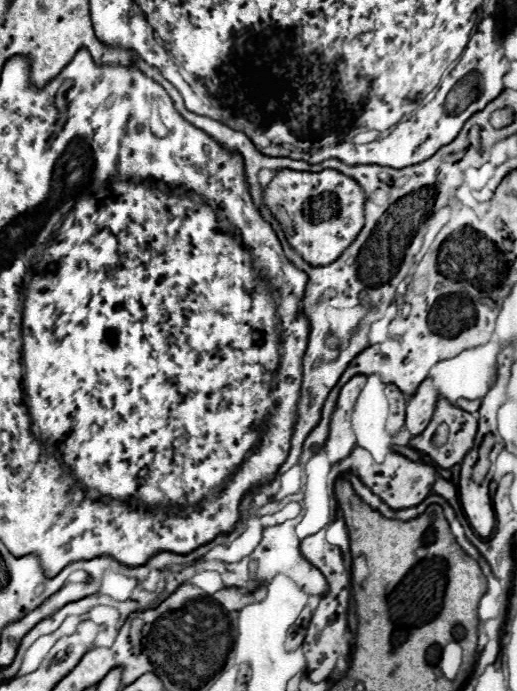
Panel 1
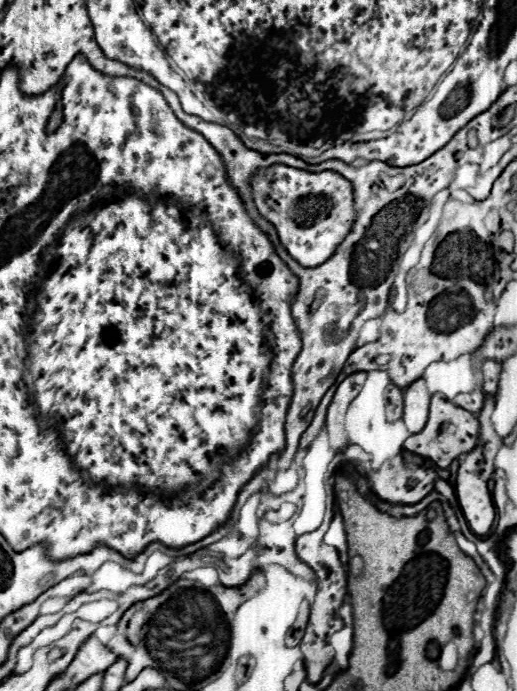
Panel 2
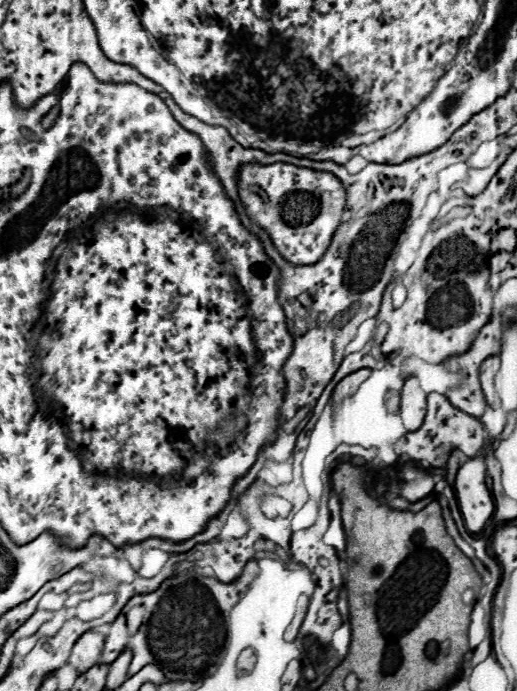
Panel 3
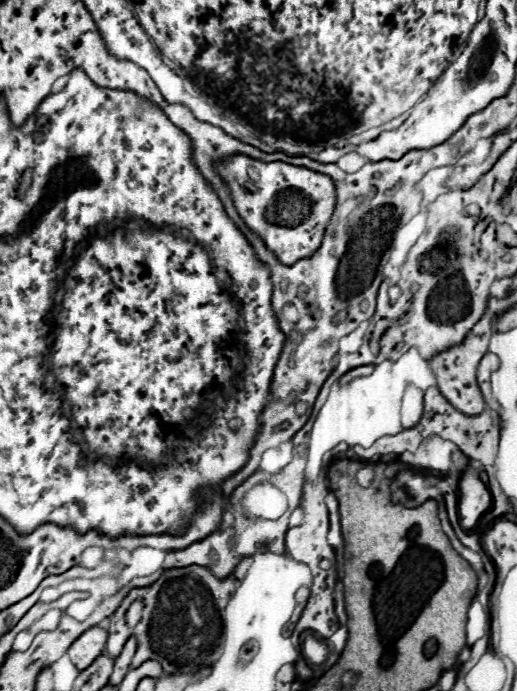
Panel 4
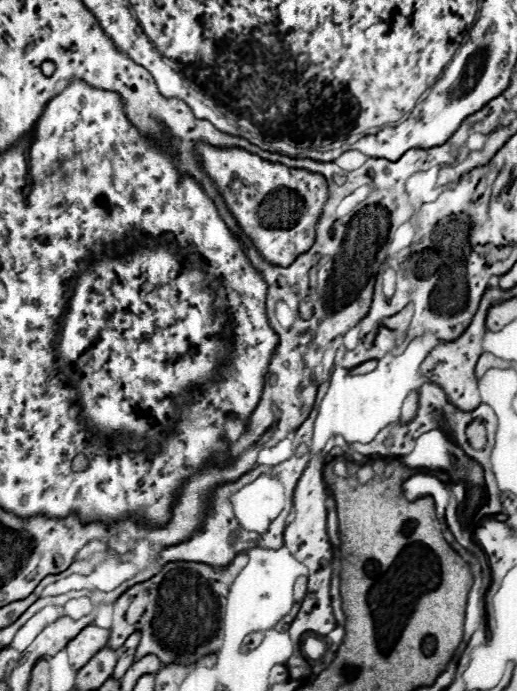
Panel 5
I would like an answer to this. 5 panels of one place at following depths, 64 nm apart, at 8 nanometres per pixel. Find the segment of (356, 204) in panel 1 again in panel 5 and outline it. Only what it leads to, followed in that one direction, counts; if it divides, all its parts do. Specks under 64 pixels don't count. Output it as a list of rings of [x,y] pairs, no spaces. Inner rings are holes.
[[[198,144],[196,150],[204,170],[216,182],[240,228],[252,238],[258,252],[268,262],[290,266],[300,254],[312,248],[316,240],[316,224],[328,202],[328,182],[322,174],[268,162],[238,148],[220,150]]]

